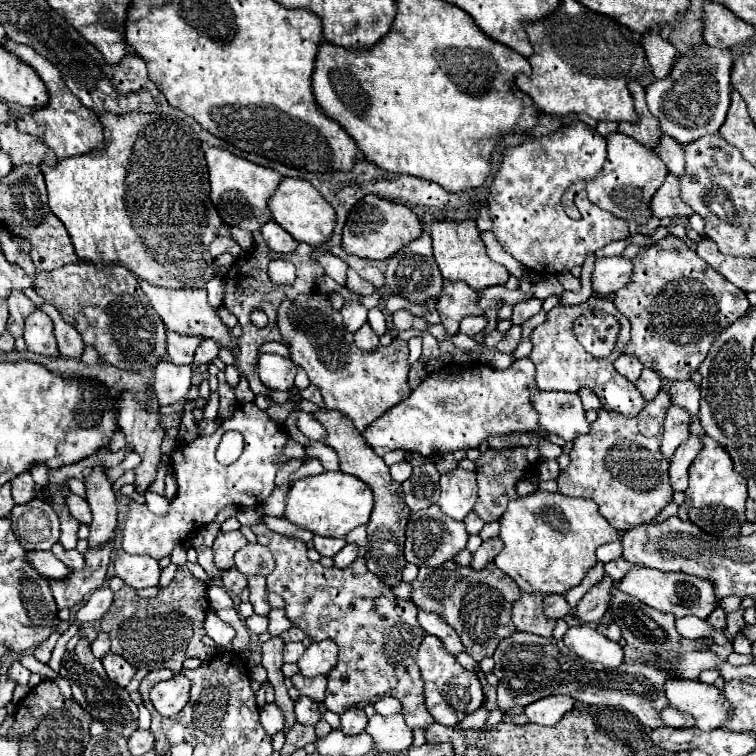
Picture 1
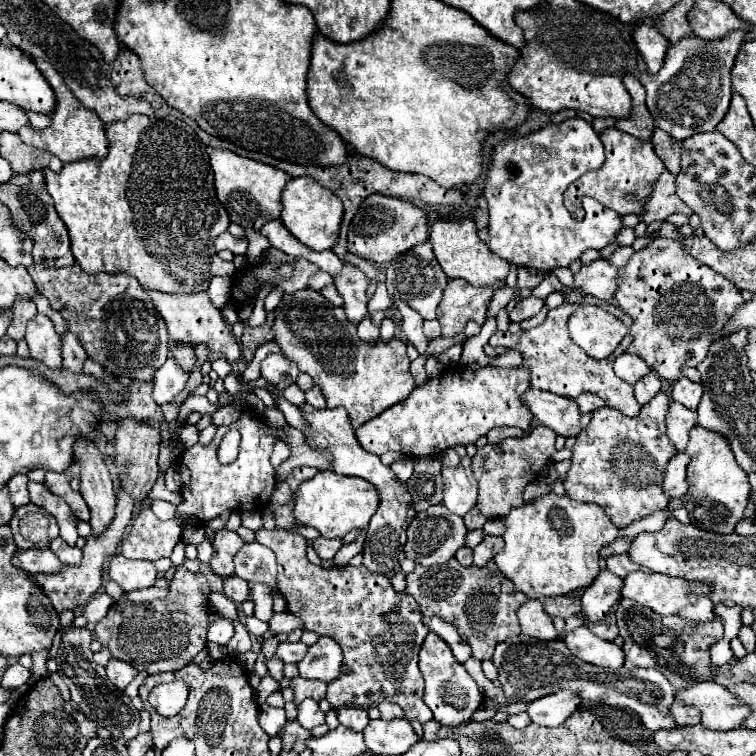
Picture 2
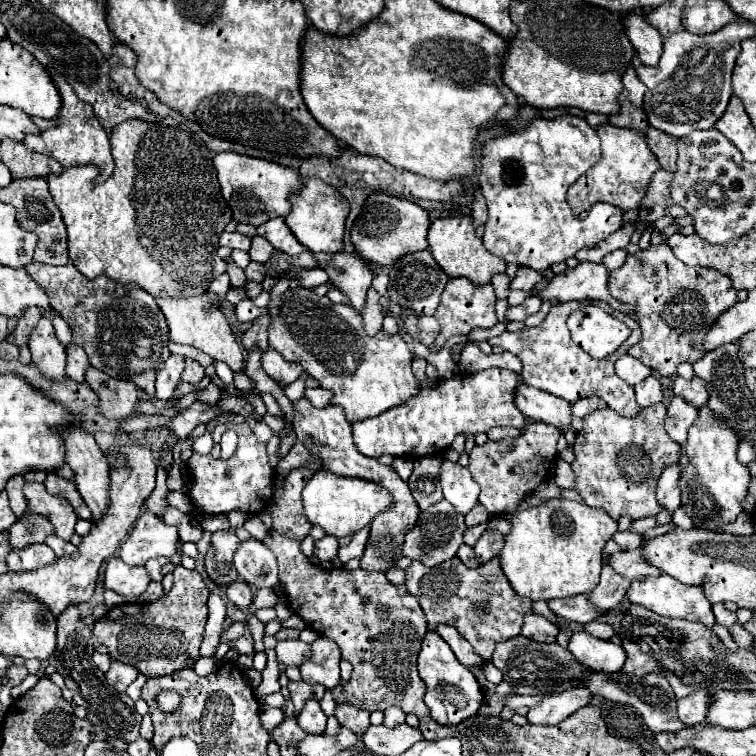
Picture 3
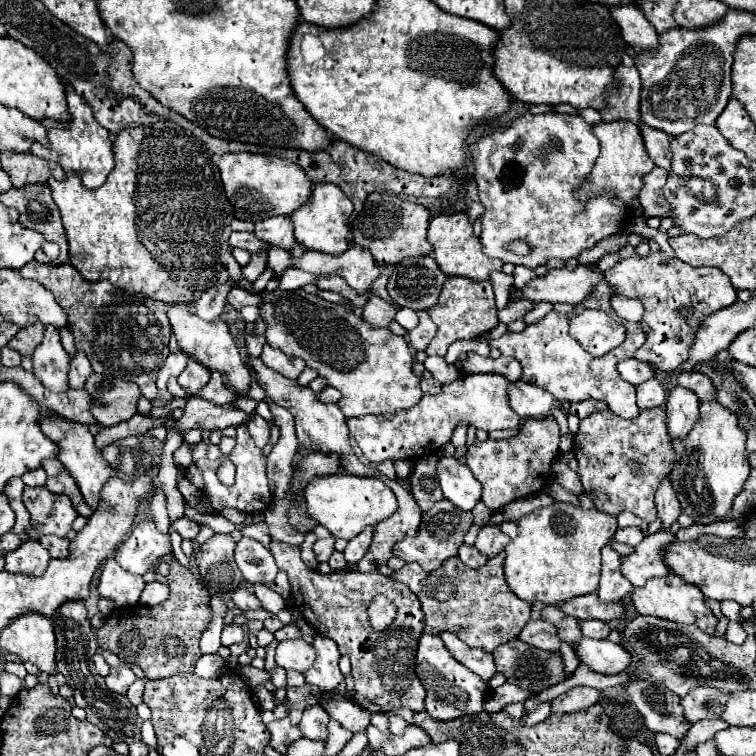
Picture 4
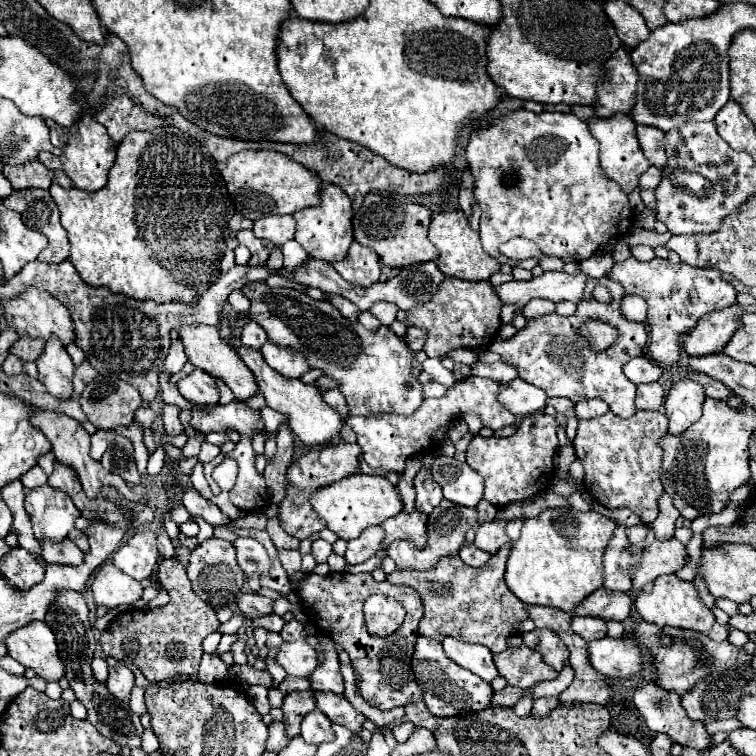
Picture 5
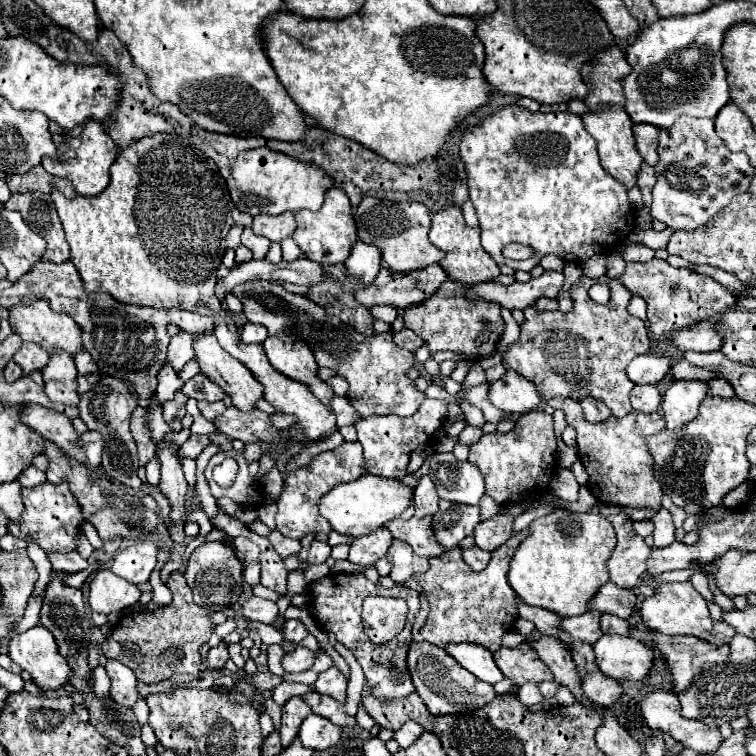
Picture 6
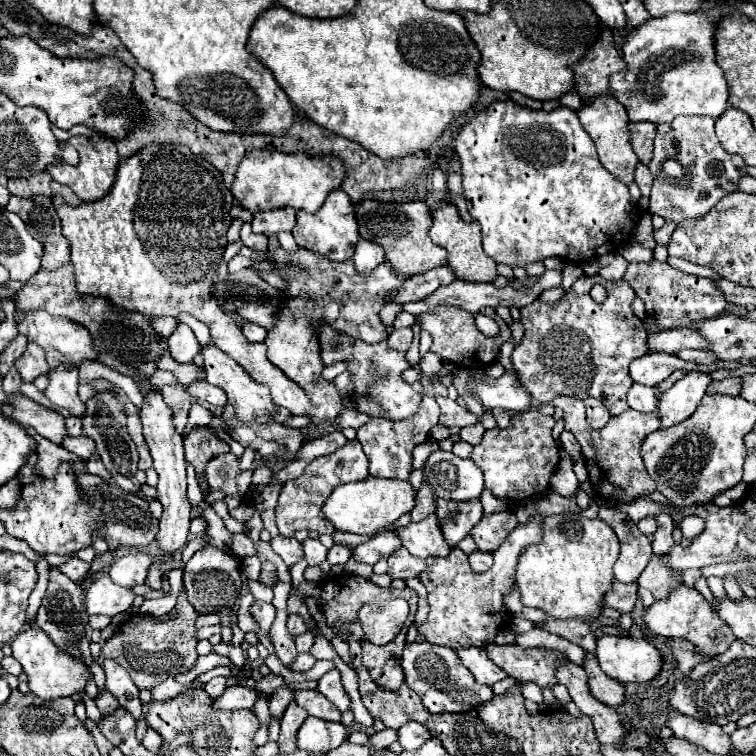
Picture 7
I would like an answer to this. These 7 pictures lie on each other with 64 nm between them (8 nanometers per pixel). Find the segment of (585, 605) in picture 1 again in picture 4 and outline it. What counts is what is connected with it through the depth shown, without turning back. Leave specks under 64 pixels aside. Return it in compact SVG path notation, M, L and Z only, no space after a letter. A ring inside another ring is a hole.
M608 544L602 548L602 578L598 596L602 602L622 600L628 592L632 592L632 584L620 572L620 554Z

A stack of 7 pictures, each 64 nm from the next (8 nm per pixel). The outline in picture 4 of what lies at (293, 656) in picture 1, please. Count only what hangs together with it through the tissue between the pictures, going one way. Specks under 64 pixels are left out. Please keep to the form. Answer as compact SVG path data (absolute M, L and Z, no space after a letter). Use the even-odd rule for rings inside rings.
M302 638L280 642L276 648L276 664L286 670L296 670L304 674L314 664L314 660L316 660L316 650Z

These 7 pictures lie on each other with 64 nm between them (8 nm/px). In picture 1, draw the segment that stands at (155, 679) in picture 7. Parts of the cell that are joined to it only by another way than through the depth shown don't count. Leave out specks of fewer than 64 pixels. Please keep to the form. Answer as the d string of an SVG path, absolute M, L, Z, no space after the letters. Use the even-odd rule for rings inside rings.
M178 568L170 586L166 586L156 598L150 600L138 598L132 588L124 586L114 594L110 610L100 620L100 630L108 634L112 652L136 668L168 668L180 672L186 658L198 656L208 662L214 656L214 650L202 644L202 636L206 634L204 618L210 610L206 590L208 586L194 578L188 568Z

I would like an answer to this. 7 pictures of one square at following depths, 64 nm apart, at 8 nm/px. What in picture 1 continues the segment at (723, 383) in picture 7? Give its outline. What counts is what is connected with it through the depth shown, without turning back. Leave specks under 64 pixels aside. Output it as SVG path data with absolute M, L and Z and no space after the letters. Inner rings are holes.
M692 380L674 382L668 392L670 392L670 400L672 400L674 406L682 406L682 408L686 408L690 414L698 414L700 388L698 388Z

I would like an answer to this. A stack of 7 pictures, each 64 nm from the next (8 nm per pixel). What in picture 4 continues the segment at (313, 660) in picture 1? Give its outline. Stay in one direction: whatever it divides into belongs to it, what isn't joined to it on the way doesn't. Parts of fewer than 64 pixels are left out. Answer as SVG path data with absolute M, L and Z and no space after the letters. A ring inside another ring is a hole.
M316 634L312 646L316 648L318 658L316 658L314 666L304 674L306 682L312 686L318 686L322 692L332 692L344 680L344 676L338 668L338 658L340 658L338 646L334 640L324 638L320 634Z

